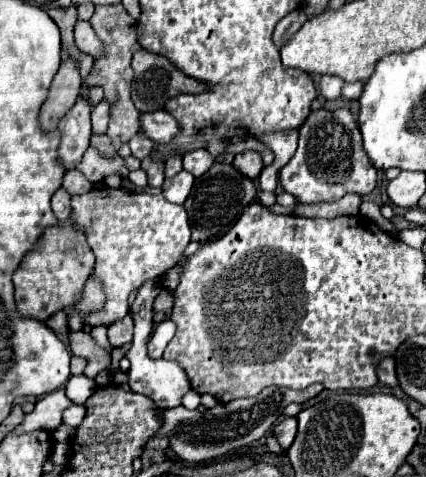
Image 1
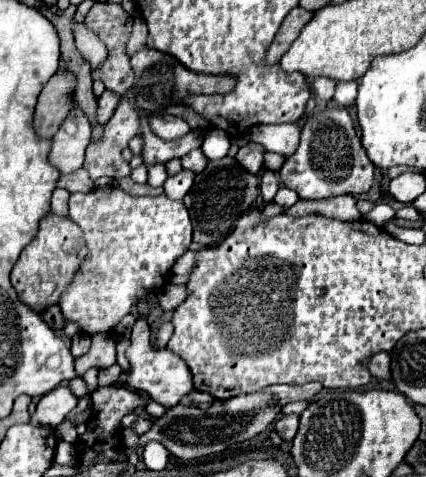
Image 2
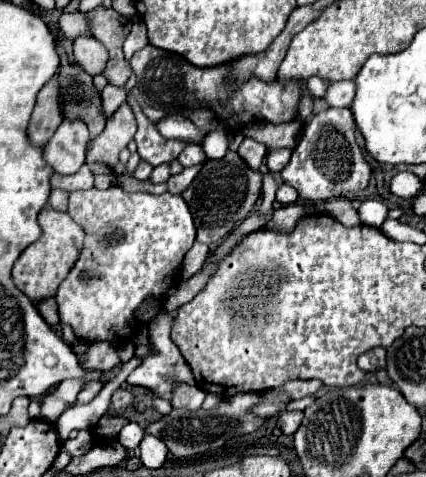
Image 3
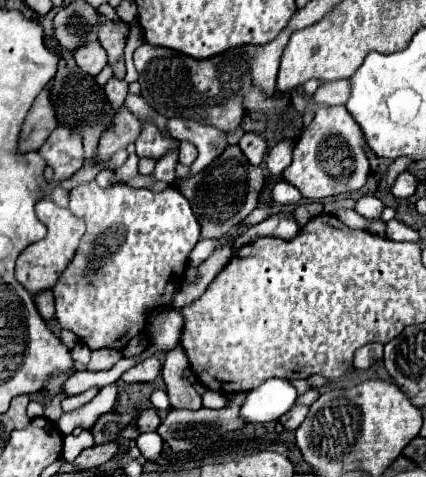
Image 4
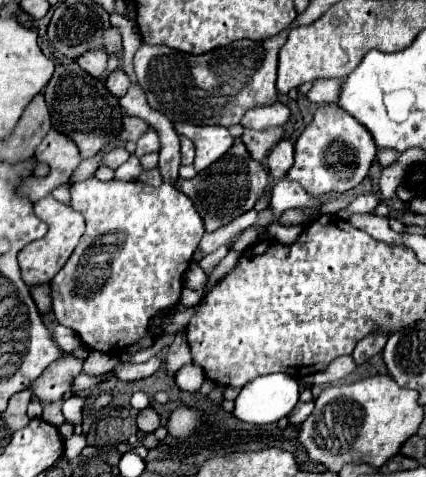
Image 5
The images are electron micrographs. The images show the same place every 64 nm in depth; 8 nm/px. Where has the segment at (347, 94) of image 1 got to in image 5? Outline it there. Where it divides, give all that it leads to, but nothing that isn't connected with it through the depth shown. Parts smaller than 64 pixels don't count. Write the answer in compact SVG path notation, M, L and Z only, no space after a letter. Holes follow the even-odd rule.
M314 80L306 96L310 102L328 104L338 100L338 90L340 90L340 80Z

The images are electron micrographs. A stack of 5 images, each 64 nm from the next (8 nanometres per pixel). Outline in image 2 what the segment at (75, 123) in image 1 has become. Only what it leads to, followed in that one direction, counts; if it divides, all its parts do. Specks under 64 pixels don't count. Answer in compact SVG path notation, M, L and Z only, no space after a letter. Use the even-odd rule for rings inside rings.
M72 110L62 122L60 130L52 138L52 150L48 162L60 170L60 174L72 174L84 164L84 150L90 142L90 124L84 120L84 112Z

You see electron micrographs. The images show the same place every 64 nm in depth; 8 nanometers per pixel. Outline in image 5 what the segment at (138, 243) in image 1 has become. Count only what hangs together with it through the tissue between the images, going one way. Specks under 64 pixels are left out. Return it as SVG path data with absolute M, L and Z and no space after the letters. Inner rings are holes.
M88 178L70 186L70 206L84 214L86 232L80 238L76 250L52 278L52 310L58 324L72 328L80 340L92 350L112 354L124 352L124 348L152 336L154 318L174 308L180 302L184 288L184 274L192 262L192 254L204 236L204 222L196 212L192 200L176 186L162 182L158 188L132 180L108 180Z

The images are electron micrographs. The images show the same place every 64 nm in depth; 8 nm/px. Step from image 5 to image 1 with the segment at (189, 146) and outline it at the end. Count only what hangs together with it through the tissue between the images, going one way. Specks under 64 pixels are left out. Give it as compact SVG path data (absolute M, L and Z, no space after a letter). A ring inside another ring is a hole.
M198 148L198 150L184 154L184 170L188 170L190 174L194 174L198 178L212 166L214 160L216 160L214 156L210 156L206 150Z

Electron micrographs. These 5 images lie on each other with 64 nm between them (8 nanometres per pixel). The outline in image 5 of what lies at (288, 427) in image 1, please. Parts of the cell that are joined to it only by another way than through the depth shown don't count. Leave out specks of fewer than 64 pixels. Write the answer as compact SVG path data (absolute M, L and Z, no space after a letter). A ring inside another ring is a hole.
M314 400L312 402L298 402L296 408L288 414L288 420L290 424L302 424L314 410Z

